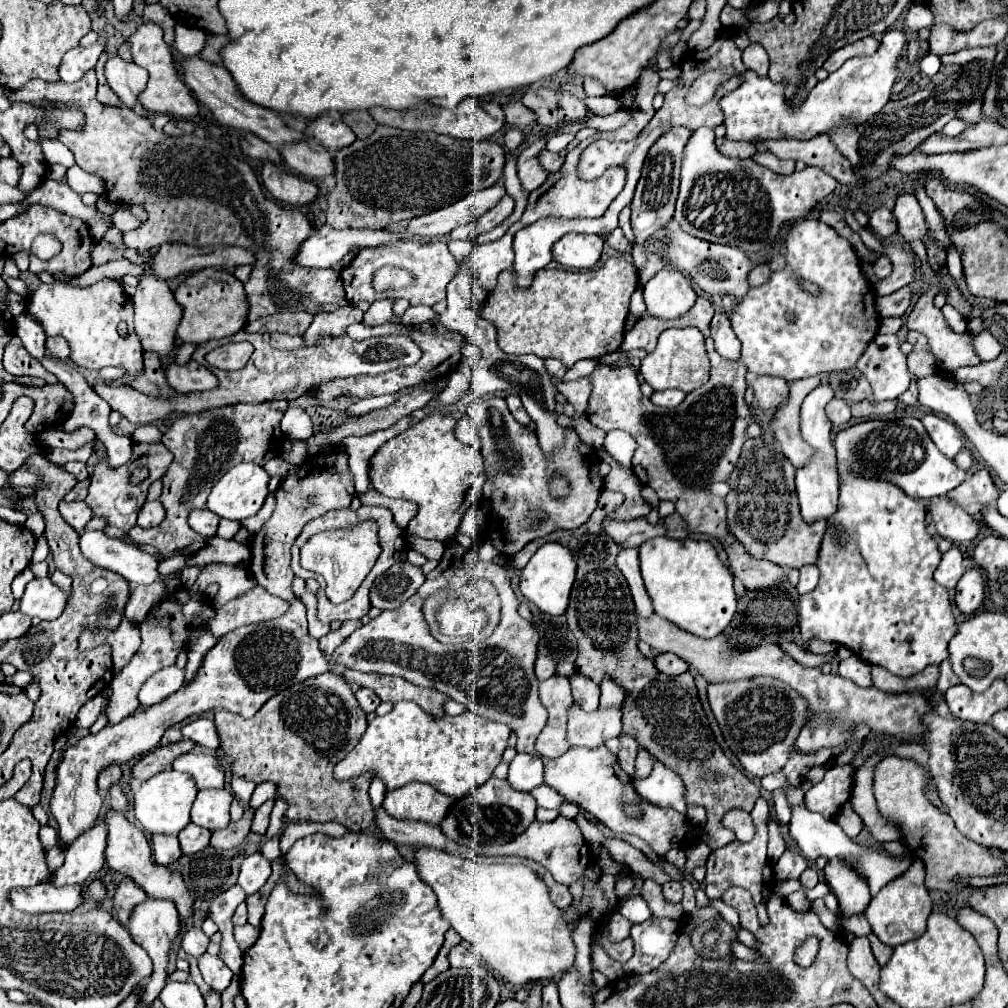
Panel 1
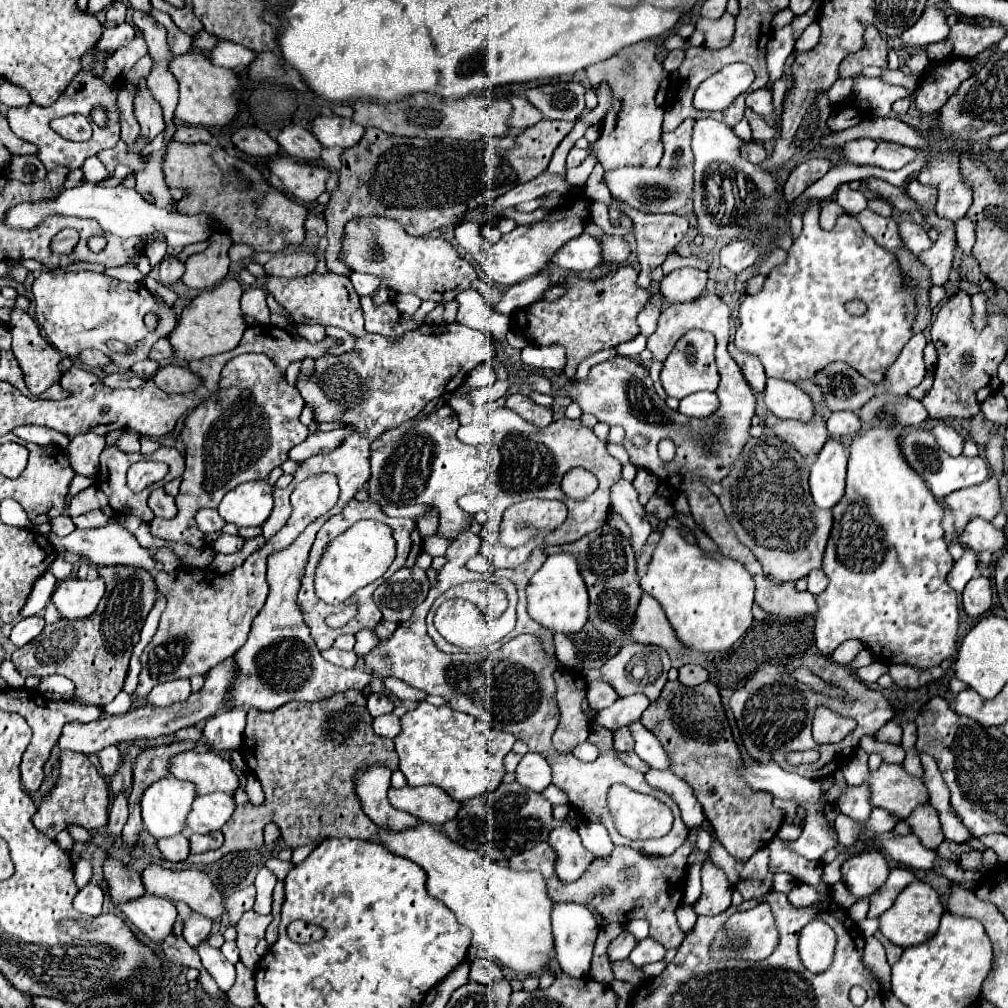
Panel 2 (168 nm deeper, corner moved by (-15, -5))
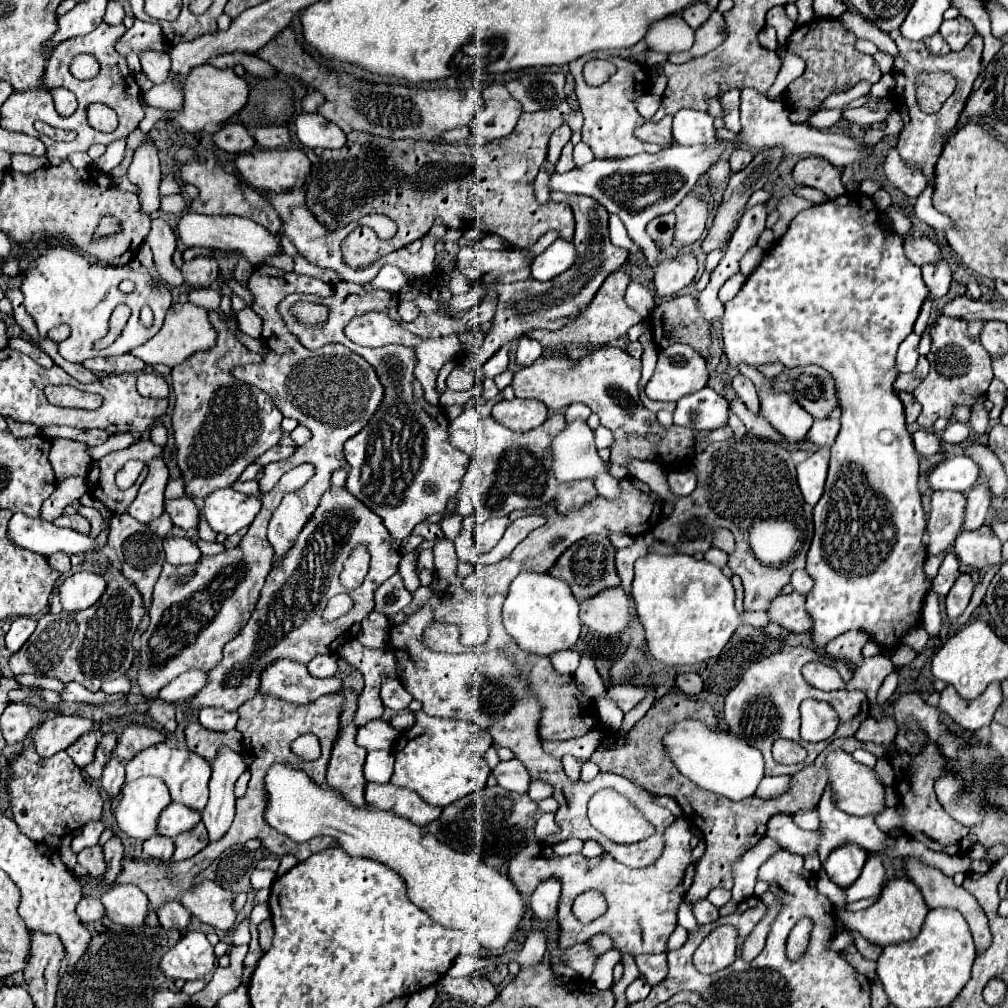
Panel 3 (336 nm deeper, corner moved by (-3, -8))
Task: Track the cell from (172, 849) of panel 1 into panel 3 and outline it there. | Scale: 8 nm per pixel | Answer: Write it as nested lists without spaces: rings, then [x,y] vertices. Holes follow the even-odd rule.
[[[155,834],[143,842],[143,856],[151,856],[157,860],[165,860],[165,862],[171,860],[173,850],[175,850],[175,844],[173,844],[173,838],[169,836]]]

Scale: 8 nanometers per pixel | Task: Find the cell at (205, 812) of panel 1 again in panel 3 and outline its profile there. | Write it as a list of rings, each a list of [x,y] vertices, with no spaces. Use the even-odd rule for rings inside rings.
[[[173,802],[159,816],[159,834],[175,838],[177,834],[195,828],[195,824],[199,824],[199,822],[201,822],[201,812],[189,810],[187,806]]]

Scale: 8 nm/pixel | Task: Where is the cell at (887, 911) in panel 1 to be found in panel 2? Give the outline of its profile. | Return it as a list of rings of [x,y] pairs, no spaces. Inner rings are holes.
[[[913,881],[911,885],[907,885],[897,901],[893,903],[893,907],[889,907],[885,913],[881,913],[879,919],[879,931],[895,945],[899,947],[911,947],[911,945],[919,945],[925,943],[927,939],[931,939],[939,927],[939,919],[943,915],[943,905],[939,901],[939,895],[935,893],[935,889],[923,881]]]

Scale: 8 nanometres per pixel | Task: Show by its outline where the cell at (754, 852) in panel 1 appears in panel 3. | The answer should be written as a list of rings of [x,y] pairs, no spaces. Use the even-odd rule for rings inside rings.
[[[789,775],[764,776],[757,787],[755,795],[762,799],[775,798],[787,792],[790,784],[791,777]]]

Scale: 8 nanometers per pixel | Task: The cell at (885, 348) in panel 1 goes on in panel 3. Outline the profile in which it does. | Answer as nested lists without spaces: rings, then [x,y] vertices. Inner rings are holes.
[[[913,332],[901,342],[897,358],[895,358],[895,368],[899,374],[909,374],[917,366],[917,358],[919,358],[917,346],[919,346],[919,336]]]

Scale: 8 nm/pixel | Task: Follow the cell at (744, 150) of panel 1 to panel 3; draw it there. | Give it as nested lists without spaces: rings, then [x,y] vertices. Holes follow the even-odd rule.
[[[735,150],[731,154],[731,170],[733,172],[743,170],[751,160],[753,160],[753,152],[749,152],[749,150]]]

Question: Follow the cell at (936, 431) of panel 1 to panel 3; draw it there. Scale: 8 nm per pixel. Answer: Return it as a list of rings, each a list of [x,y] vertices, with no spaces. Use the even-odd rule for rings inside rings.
[[[917,430],[913,434],[913,444],[915,444],[915,450],[923,456],[937,454],[941,450],[941,438],[929,430]]]

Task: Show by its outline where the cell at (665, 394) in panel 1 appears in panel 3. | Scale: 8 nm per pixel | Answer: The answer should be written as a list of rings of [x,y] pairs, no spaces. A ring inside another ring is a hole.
[[[707,386],[677,400],[677,408],[673,412],[673,424],[693,430],[717,430],[727,424],[727,418],[729,402]]]

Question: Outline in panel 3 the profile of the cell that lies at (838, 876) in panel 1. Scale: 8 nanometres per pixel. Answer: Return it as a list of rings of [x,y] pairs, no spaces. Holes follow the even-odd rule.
[[[847,844],[841,846],[839,850],[833,850],[823,868],[827,876],[845,890],[859,878],[865,862],[867,862],[867,852],[861,846]]]

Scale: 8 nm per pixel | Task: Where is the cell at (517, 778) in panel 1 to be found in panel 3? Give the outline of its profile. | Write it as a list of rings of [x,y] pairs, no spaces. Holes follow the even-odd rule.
[[[513,758],[509,762],[499,762],[497,768],[493,770],[493,774],[497,778],[497,784],[503,786],[505,790],[519,792],[519,794],[525,794],[529,790],[529,784],[531,784],[529,770],[517,758]]]

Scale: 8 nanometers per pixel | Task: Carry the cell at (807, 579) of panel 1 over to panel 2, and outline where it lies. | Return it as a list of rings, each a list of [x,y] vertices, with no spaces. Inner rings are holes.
[[[813,569],[813,571],[807,575],[807,583],[809,583],[807,591],[813,593],[813,595],[819,595],[821,591],[825,591],[829,579],[827,579],[827,575],[825,575],[821,569]]]

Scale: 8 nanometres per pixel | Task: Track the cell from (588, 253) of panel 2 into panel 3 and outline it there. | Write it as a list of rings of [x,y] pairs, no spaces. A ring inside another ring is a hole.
[[[555,240],[543,254],[535,256],[531,264],[531,276],[535,280],[551,280],[569,270],[577,260],[577,250],[569,240]]]

